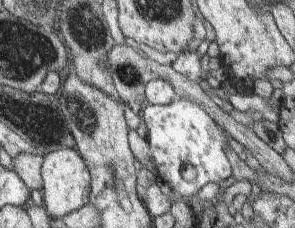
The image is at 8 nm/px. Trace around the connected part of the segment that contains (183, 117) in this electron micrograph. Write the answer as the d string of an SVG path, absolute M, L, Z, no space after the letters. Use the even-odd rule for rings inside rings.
M180 98L164 105L147 103L141 115L144 125L142 132L150 140L151 158L160 177L172 190L186 198L197 194L206 183L219 184L230 177L232 167L226 155L226 145L229 145L227 135L230 135L196 102ZM188 163L196 169L194 181L182 178L182 165Z

